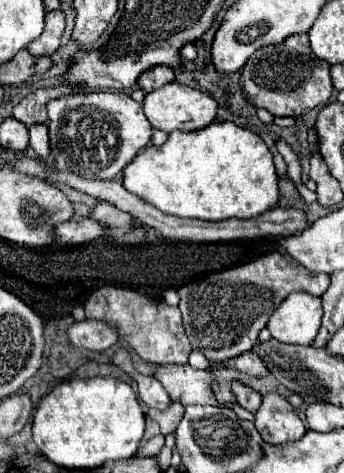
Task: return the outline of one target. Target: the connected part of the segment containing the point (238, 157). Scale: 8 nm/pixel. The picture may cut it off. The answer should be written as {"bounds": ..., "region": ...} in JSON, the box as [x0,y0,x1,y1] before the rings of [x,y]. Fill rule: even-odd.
{"bounds":[124,122,278,220],"region":[[[212,122],[206,128],[192,132],[172,132],[162,146],[146,146],[124,168],[124,188],[140,200],[152,204],[164,214],[198,220],[254,218],[278,204],[278,178],[272,154],[264,140],[234,122]]]}

